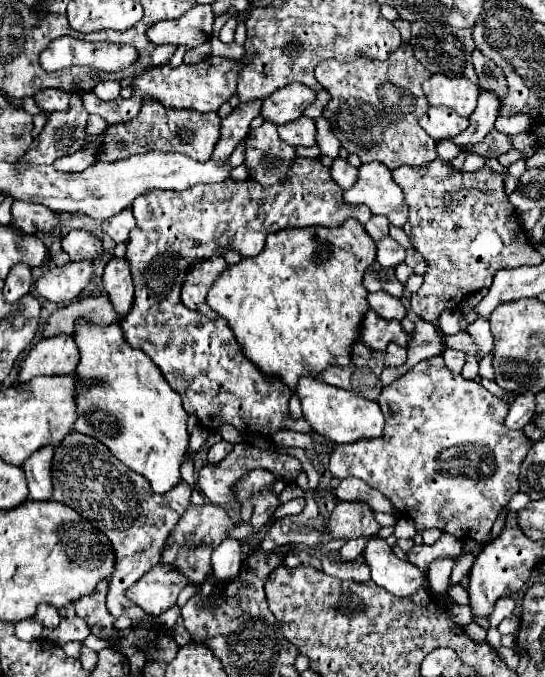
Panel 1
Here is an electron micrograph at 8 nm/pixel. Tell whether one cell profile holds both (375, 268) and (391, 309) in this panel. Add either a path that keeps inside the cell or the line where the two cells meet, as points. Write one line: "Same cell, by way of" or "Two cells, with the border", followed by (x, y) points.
Two cells, with the border (368, 293), (383, 291), (389, 293), (391, 296), (394, 296), (395, 298), (403, 299)

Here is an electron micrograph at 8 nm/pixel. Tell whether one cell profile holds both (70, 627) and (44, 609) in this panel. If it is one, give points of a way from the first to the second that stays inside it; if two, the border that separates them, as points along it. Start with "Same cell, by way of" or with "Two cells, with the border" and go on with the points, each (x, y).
Two cells, with the border (44, 628), (55, 629), (57, 628), (57, 626), (59, 626), (62, 619)

